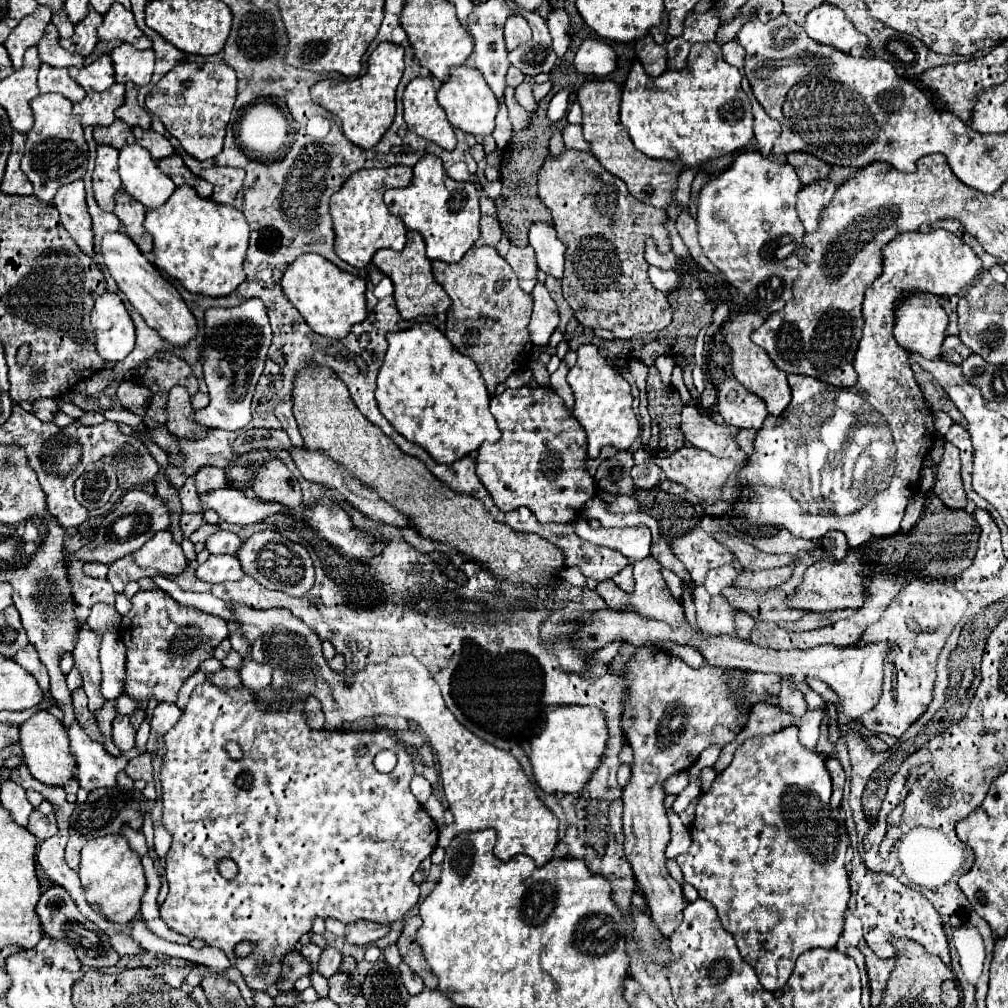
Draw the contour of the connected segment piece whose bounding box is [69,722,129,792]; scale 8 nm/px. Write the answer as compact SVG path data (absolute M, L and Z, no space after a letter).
M77 722L69 730L69 740L77 764L75 778L79 786L87 792L93 792L93 788L115 788L119 768L125 768L129 760L125 756L111 756L101 744L93 742Z

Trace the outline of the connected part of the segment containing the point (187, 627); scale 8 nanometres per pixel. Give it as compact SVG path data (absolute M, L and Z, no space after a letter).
M155 588L149 592L137 592L131 598L131 610L123 616L119 634L127 646L123 692L141 704L131 714L131 726L139 730L145 720L145 704L149 700L175 704L183 682L199 670L203 660L213 658L215 648L229 636L229 630L223 618L181 606L169 594Z

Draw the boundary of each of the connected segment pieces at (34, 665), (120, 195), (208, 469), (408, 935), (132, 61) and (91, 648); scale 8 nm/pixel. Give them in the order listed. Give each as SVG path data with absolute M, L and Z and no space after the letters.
M27 644L21 652L15 654L13 660L15 660L19 666L23 666L29 674L35 676L35 680L39 682L43 694L49 692L49 674L47 674L45 664L39 660L39 654L35 652L35 646L33 646L33 644Z
M123 188L115 194L115 216L121 220L125 234L135 240L135 244L141 248L141 252L151 252L153 248L153 240L145 238L145 228L143 228L143 220L145 220L145 206L139 204L137 200L133 200Z
M203 466L203 468L199 468L193 478L195 478L195 486L197 486L197 492L199 492L199 494L227 486L225 472L223 472L221 468L213 468L213 466Z
M419 916L407 918L407 922L405 922L403 930L401 930L401 936L399 936L399 940L397 940L397 948L399 948L399 952L401 952L403 962L407 962L409 968L411 968L413 972L417 972L417 974L425 980L425 986L435 988L435 986L437 986L437 980L435 980L435 976L429 972L429 966L425 964L425 960L423 960L423 956L421 956L421 950L419 950L417 942L415 942L415 932L417 932L419 926L421 926L421 918L419 918Z
M121 44L111 52L117 82L133 82L135 86L145 86L153 74L155 54L153 50L137 50L131 44Z
M79 626L79 630L75 632L75 638L77 638L77 644L71 650L73 662L75 662L75 668L81 672L83 690L89 698L89 710L95 714L95 710L101 708L101 704L105 702L99 692L99 684L101 684L99 636L93 630Z

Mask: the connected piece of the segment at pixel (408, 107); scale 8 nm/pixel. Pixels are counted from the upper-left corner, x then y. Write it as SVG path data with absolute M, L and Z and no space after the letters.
M413 78L403 94L405 124L417 136L435 142L445 150L455 148L453 126L447 122L443 108L437 102L437 90L431 78Z

